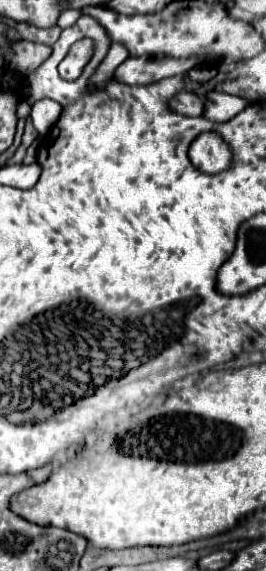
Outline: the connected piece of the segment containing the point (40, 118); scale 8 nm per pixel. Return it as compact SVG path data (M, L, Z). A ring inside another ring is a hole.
M36 100L32 104L32 122L36 126L36 130L40 132L40 136L46 136L50 132L50 128L58 122L62 112L62 106L54 100Z

